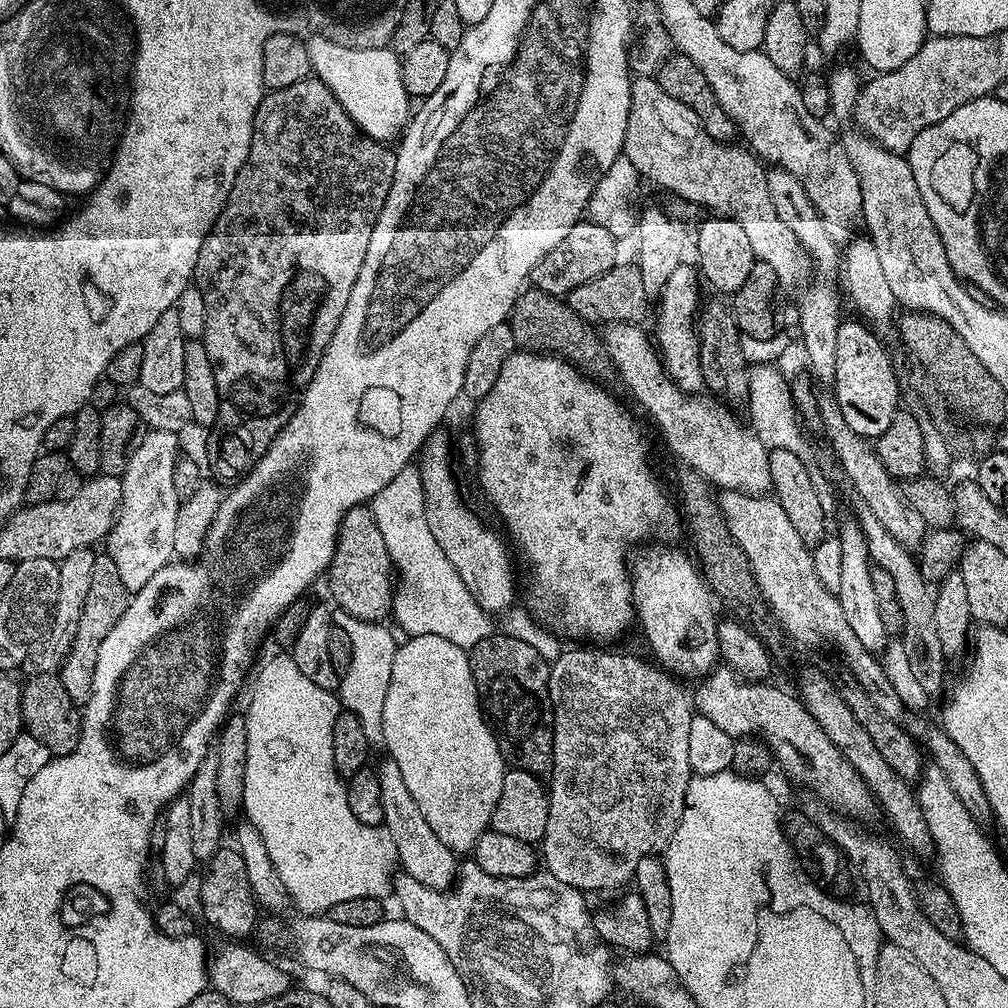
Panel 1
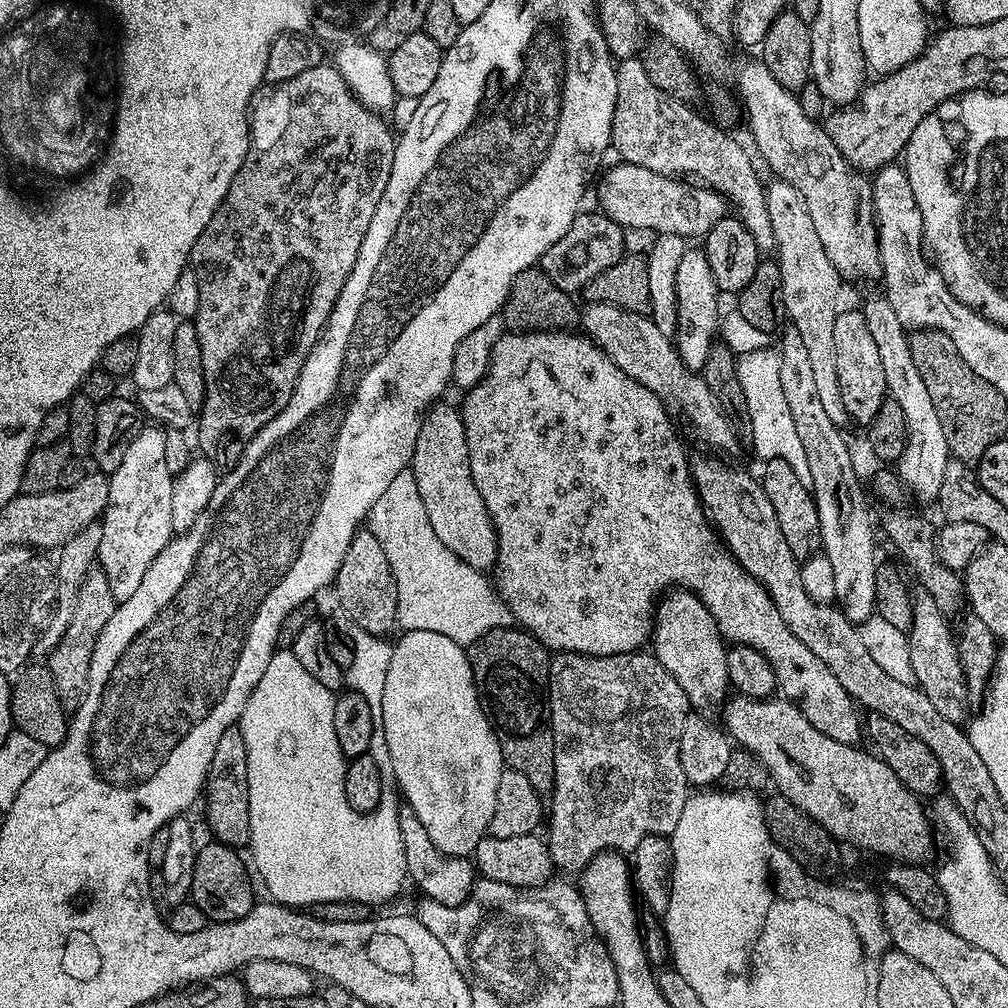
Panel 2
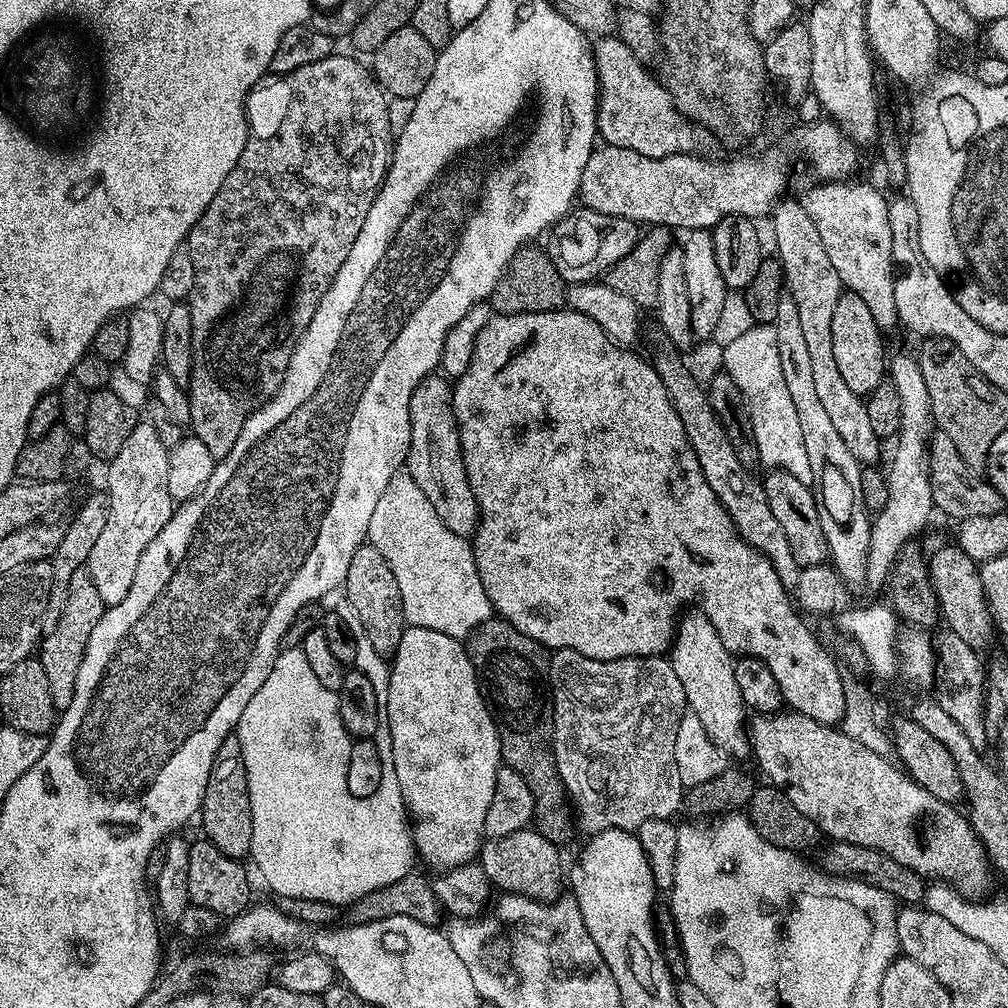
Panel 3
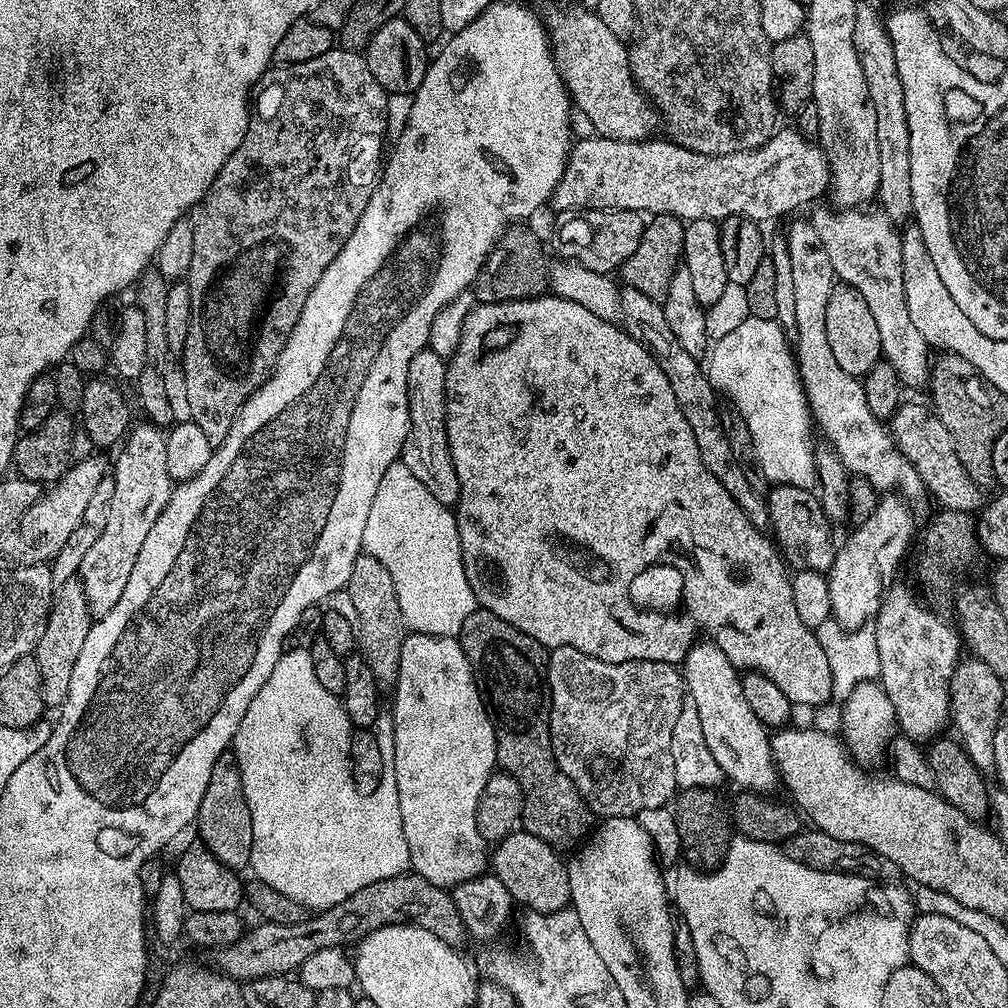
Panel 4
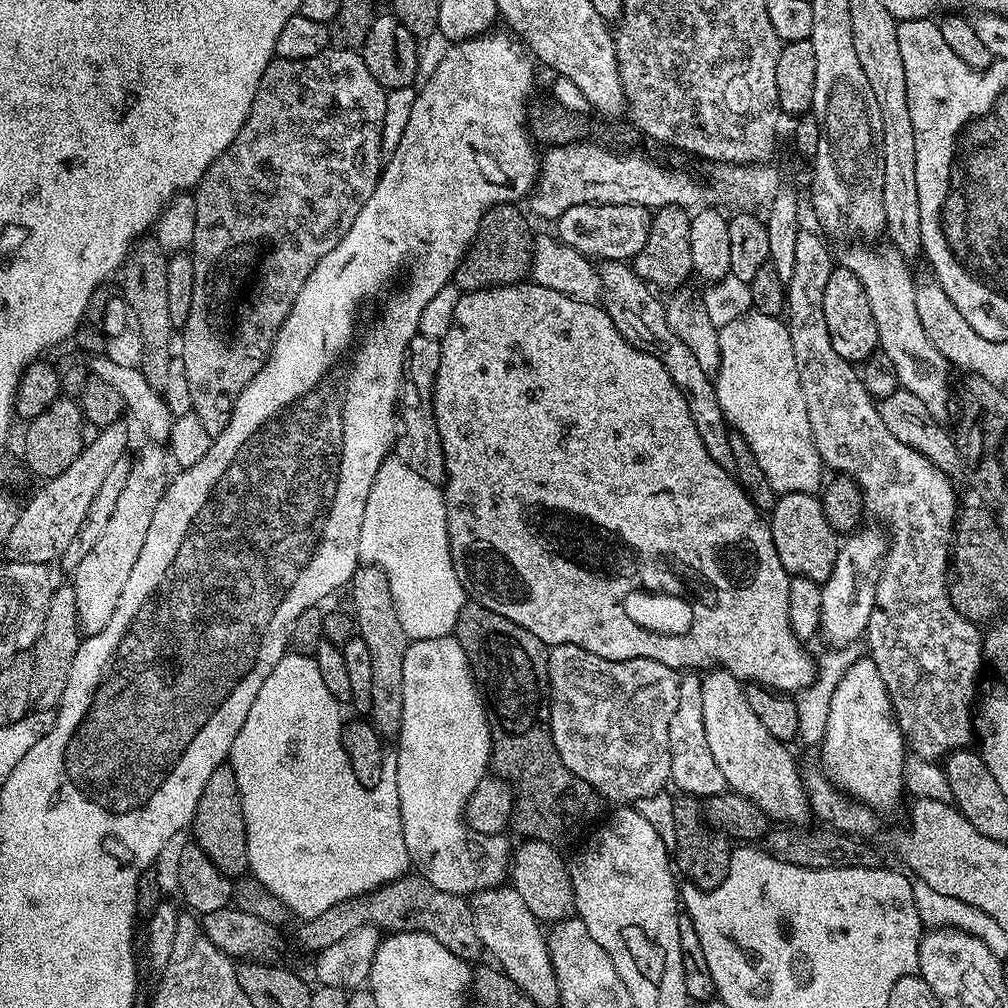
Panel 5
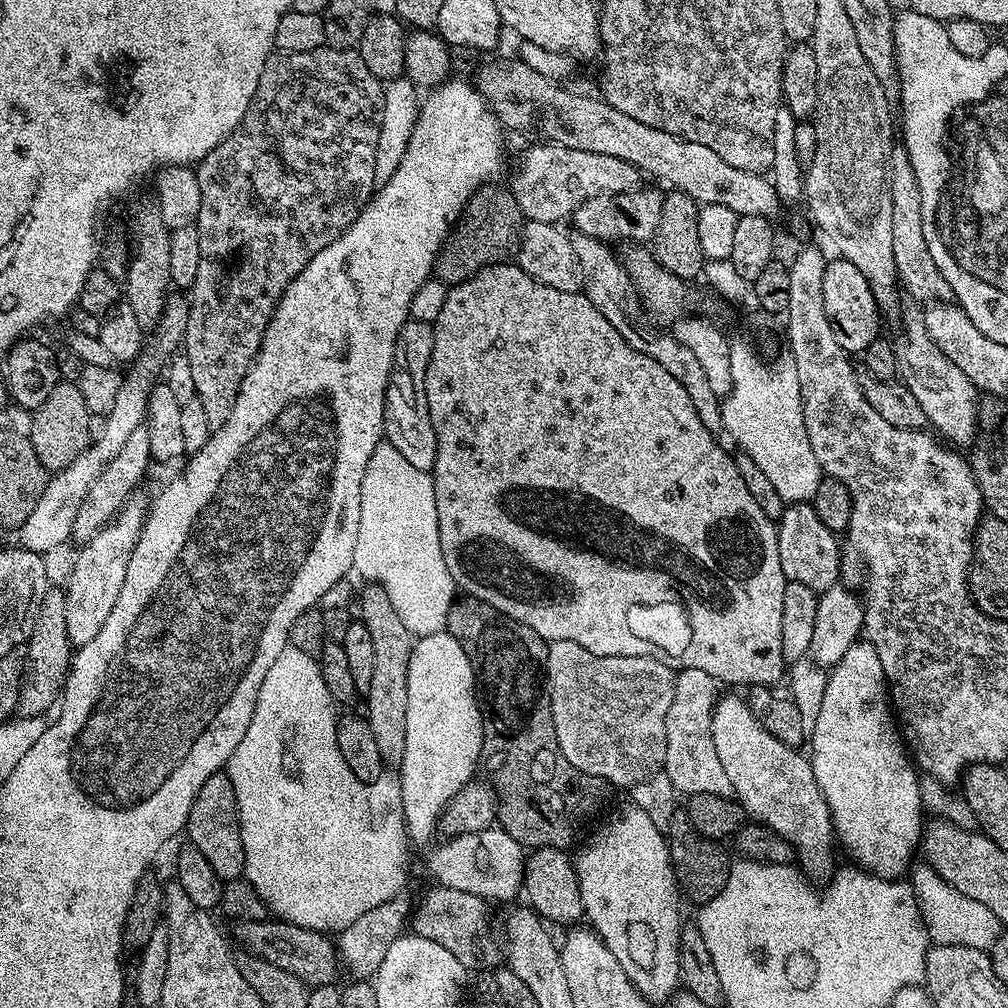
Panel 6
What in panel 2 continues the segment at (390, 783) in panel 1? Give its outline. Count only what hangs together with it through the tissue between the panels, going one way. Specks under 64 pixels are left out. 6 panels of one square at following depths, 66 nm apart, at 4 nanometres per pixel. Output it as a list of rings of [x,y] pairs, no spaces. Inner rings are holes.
[[[407,806],[399,809],[400,821],[398,830],[402,830],[402,850],[406,853],[406,870],[408,880],[416,883],[424,891],[423,895],[434,902],[442,902],[442,906],[458,906],[466,902],[472,893],[472,885],[478,879],[475,863],[462,856],[443,856],[430,842],[430,834],[426,834],[426,826],[418,822],[418,814]]]

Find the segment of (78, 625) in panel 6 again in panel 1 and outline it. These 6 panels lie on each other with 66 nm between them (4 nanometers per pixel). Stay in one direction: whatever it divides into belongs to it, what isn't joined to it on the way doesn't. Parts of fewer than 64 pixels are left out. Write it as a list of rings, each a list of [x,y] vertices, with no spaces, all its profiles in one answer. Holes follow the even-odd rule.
[[[166,430],[145,431],[120,482],[122,502],[116,522],[106,537],[106,554],[114,558],[122,586],[126,586],[130,594],[142,590],[174,556],[174,526],[178,522],[181,499],[174,492],[173,477],[174,466],[182,452],[180,439],[177,433]]]

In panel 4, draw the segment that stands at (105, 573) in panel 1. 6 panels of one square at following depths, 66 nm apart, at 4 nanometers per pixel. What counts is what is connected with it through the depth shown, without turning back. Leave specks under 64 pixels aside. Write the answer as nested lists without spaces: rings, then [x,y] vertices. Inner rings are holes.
[[[79,575],[66,578],[66,582],[55,589],[46,630],[42,630],[42,638],[34,653],[38,662],[38,674],[42,678],[45,705],[59,706],[66,702],[66,694],[70,694],[70,677],[74,675],[74,662],[78,662],[78,654],[86,643],[86,634],[90,634],[93,623],[94,617],[86,602],[86,590]]]

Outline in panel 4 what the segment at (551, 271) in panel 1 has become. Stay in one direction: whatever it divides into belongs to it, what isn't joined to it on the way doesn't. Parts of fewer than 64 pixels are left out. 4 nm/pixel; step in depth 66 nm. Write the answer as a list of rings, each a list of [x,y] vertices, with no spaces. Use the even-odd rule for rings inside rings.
[[[577,208],[559,213],[561,224],[556,228],[556,240],[560,243],[560,256],[586,266],[586,270],[615,273],[624,265],[626,258],[638,250],[646,223],[639,212],[618,212],[594,208]]]

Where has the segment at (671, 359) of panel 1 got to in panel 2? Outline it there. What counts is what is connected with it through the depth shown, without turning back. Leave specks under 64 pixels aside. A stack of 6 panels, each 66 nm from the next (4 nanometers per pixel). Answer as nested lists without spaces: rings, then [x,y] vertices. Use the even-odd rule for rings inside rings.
[[[685,251],[682,262],[678,265],[678,282],[676,283],[678,314],[674,347],[680,353],[681,364],[695,374],[703,369],[708,351],[712,349],[714,337],[720,327],[722,312],[719,312],[720,304],[716,301],[716,296],[720,295],[720,287],[714,282],[714,274],[710,274],[710,264],[706,262],[704,251]]]

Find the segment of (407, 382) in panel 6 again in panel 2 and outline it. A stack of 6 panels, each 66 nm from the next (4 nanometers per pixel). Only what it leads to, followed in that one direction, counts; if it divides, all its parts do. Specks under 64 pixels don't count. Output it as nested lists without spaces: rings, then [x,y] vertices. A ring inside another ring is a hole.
[[[435,403],[424,413],[418,442],[414,442],[410,471],[414,474],[414,482],[418,482],[418,494],[422,494],[422,506],[426,506],[426,518],[430,518],[430,526],[434,526],[434,534],[438,534],[442,544],[471,568],[491,569],[496,563],[496,531],[486,510],[486,502],[482,502],[482,494],[478,494],[478,486],[474,486],[474,478],[470,474],[470,450],[466,450],[466,430],[460,408],[451,408],[444,403]]]

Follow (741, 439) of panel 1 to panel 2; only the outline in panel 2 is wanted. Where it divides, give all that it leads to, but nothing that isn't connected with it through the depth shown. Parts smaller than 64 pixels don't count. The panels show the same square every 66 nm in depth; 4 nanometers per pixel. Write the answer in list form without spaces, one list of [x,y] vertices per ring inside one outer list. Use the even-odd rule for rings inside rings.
[[[588,302],[582,308],[582,328],[592,341],[599,346],[607,356],[609,356],[617,366],[630,378],[642,382],[656,395],[659,400],[663,400],[669,409],[681,412],[688,419],[690,427],[696,431],[696,436],[704,444],[709,444],[712,448],[732,448],[737,447],[738,441],[730,422],[724,417],[724,412],[718,406],[718,398],[710,394],[710,386],[706,386],[703,375],[688,371],[680,362],[680,353],[676,351],[673,341],[658,330],[651,315],[642,312],[631,312],[625,308],[619,308],[613,304],[597,304]]]

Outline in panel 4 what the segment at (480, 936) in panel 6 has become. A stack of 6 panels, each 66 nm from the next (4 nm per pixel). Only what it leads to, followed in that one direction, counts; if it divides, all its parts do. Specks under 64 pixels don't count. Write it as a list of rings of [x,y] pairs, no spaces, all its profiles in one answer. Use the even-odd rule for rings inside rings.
[[[411,870],[398,874],[394,878],[382,878],[382,882],[370,882],[370,886],[362,886],[362,890],[350,894],[350,898],[342,898],[342,902],[334,906],[319,909],[315,914],[309,915],[308,920],[298,922],[297,925],[276,925],[267,922],[258,924],[253,932],[245,931],[240,940],[226,945],[215,953],[215,967],[237,982],[295,973],[302,966],[302,962],[306,962],[310,954],[318,954],[318,950],[355,945],[368,933],[395,924],[409,924],[418,926],[422,930],[430,930],[430,934],[434,934],[434,938],[442,938],[444,944],[460,946],[460,943],[466,940],[466,929],[458,914],[458,906],[454,906],[452,901],[451,891],[434,886],[434,882],[426,882],[426,878]]]

